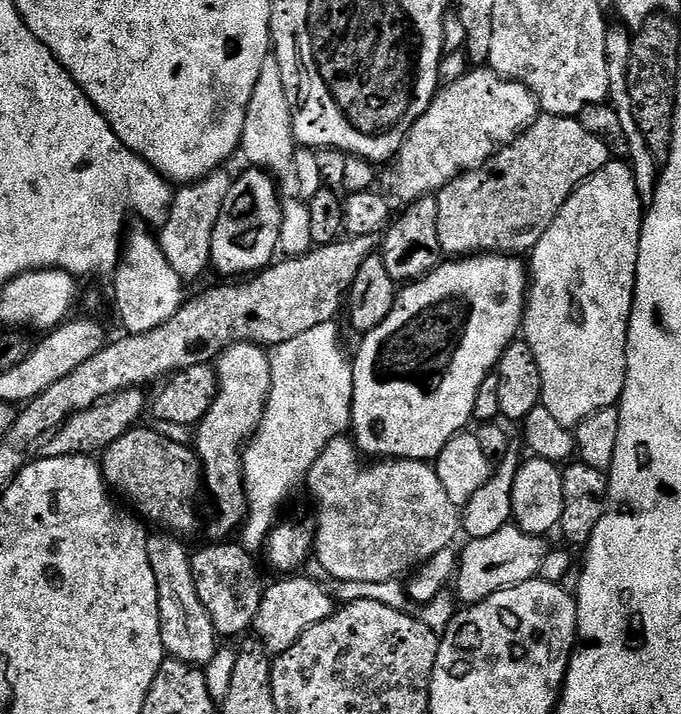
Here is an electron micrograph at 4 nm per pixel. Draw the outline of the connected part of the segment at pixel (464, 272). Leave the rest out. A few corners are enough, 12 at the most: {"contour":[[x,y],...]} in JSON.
{"contour":[[519,255],[403,285],[351,361],[365,457],[435,462],[524,326]]}

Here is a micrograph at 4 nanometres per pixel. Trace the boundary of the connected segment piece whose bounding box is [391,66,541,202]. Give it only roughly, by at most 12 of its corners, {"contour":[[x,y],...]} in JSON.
{"contour":[[487,66],[443,85],[391,165],[411,202],[479,168],[539,115]]}

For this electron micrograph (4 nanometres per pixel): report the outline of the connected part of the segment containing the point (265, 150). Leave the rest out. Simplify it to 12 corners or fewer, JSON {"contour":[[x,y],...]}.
{"contour":[[275,55],[264,59],[239,151],[281,178],[297,147]]}

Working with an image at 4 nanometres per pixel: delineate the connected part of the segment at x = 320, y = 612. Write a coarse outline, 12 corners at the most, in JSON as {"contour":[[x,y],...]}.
{"contour":[[304,575],[262,594],[254,636],[269,657],[290,650],[338,607]]}

